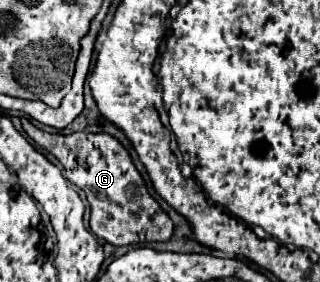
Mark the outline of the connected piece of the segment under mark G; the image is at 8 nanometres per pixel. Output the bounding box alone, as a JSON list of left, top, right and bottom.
[22,119,174,245]

